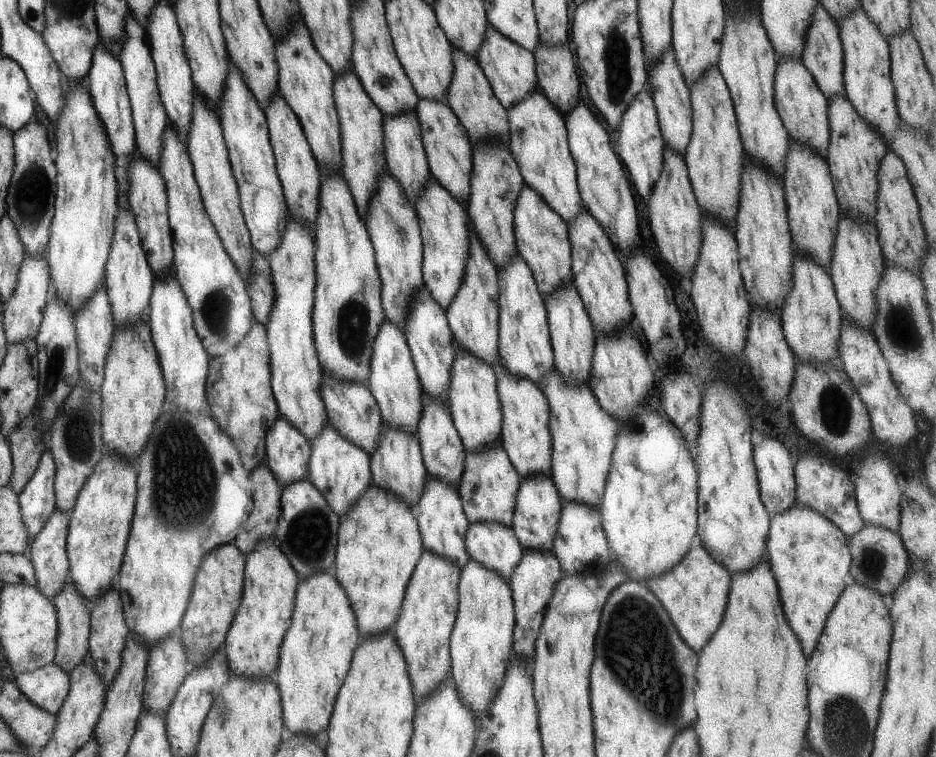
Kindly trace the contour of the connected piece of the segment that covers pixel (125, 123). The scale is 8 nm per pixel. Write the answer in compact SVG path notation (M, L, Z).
M97 39L91 52L89 71L86 75L89 95L100 120L106 129L108 140L114 155L114 175L118 185L119 210L129 209L126 204L126 173L128 156L132 152L134 144L134 127L132 126L132 115L130 103L126 94L124 77L121 66L114 55L104 46L101 39Z

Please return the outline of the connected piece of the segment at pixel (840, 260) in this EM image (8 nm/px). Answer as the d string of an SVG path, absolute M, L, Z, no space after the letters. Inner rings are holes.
M839 214L834 231L834 240L828 273L832 281L835 299L843 317L870 332L874 310L873 292L878 284L885 261L879 247L877 230L873 223L858 215Z

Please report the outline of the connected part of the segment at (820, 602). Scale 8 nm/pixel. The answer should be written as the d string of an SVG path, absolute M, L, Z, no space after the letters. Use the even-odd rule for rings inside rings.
M793 506L771 516L765 546L769 566L779 586L787 624L797 634L803 654L811 654L825 620L849 578L848 540L833 522L819 512L805 506Z

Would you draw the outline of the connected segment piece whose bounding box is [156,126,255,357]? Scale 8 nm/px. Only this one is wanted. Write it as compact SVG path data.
M166 126L161 132L157 157L156 166L165 186L167 217L172 237L171 268L192 311L194 328L205 353L208 357L216 357L232 349L255 322L244 288L245 282L205 213L192 176L186 142L171 126Z

